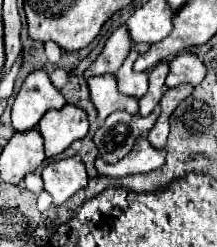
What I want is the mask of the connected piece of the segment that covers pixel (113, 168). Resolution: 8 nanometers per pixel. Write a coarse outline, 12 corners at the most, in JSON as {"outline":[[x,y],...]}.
{"outline":[[139,137],[117,163],[97,157],[99,175],[149,173],[165,163],[165,151]]}

